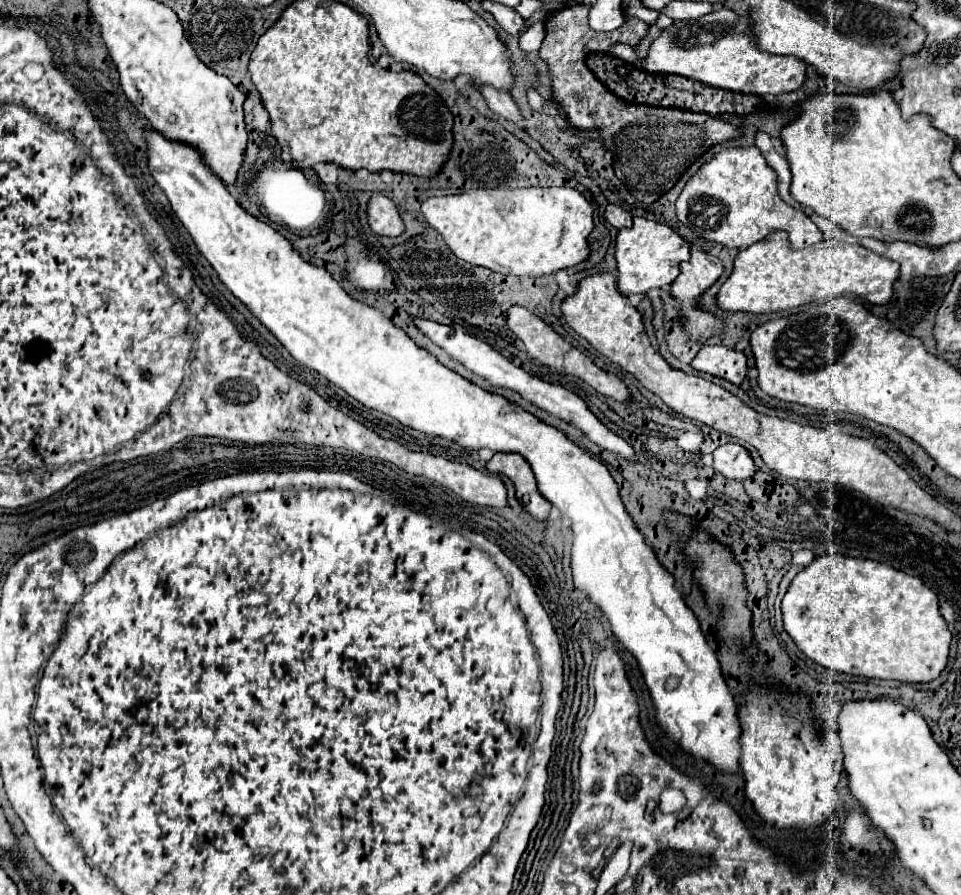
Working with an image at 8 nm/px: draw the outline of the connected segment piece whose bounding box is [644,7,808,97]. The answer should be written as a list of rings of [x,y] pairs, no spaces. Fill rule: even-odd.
[[[720,7],[700,19],[692,21],[674,21],[672,27],[664,29],[662,35],[652,43],[648,57],[644,59],[644,67],[650,73],[662,73],[662,75],[682,75],[686,79],[694,79],[718,89],[728,89],[736,93],[750,93],[758,97],[768,95],[780,95],[796,91],[806,81],[806,69],[808,65],[796,57],[780,57],[772,53],[764,53],[754,45],[754,35],[750,29],[750,19],[746,15],[736,15],[736,11],[728,7]]]

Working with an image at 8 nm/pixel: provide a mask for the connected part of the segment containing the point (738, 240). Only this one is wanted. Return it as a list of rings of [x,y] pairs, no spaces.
[[[734,147],[718,153],[684,187],[676,201],[682,225],[698,237],[730,249],[746,249],[774,231],[786,231],[792,249],[806,249],[824,239],[816,223],[778,195],[778,177],[756,147]]]

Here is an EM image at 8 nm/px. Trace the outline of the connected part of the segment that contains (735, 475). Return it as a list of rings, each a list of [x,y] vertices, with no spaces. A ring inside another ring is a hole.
[[[726,443],[714,451],[714,469],[734,481],[744,481],[756,473],[750,453],[736,443]]]

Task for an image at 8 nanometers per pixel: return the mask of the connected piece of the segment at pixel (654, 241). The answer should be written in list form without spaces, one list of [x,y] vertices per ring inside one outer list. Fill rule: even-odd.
[[[634,217],[634,225],[630,229],[620,229],[616,237],[618,289],[620,293],[630,295],[666,287],[678,277],[680,263],[688,259],[690,259],[690,245],[672,227],[644,217]]]

